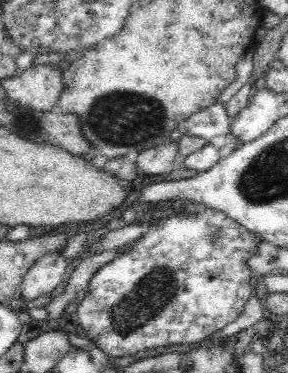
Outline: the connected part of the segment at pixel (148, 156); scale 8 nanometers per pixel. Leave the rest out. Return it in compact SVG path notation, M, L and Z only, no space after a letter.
M164 141L141 151L137 157L136 167L146 175L170 173L176 153L178 153L178 142Z

